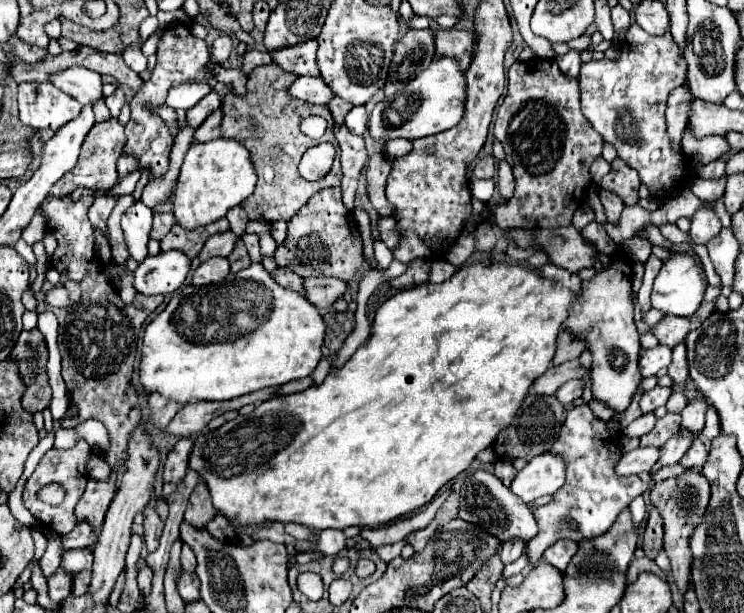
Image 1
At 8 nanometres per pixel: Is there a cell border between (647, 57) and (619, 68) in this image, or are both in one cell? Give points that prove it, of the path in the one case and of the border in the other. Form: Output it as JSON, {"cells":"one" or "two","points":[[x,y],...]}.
{"cells":"one","points":[[636,63]]}

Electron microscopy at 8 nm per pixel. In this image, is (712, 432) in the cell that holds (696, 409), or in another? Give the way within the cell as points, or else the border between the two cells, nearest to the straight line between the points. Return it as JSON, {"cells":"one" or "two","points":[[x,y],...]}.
{"cells":"two","points":[[700,436],[702,429],[704,429],[705,416],[710,405]]}

